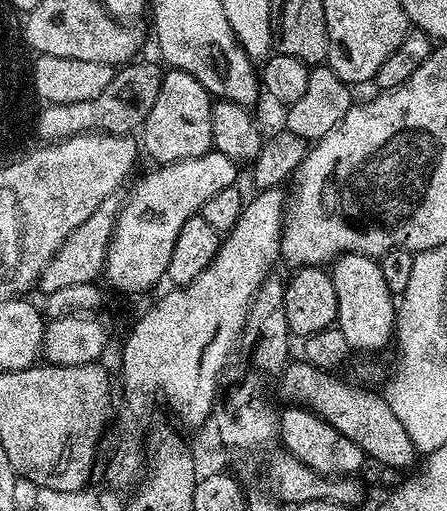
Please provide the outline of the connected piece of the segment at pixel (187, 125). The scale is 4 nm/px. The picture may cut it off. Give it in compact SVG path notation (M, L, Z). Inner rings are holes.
M176 68L164 71L161 88L149 116L145 118L141 135L141 148L155 159L156 165L172 164L182 160L196 160L201 154L212 151L213 122L211 121L211 93L193 78Z

